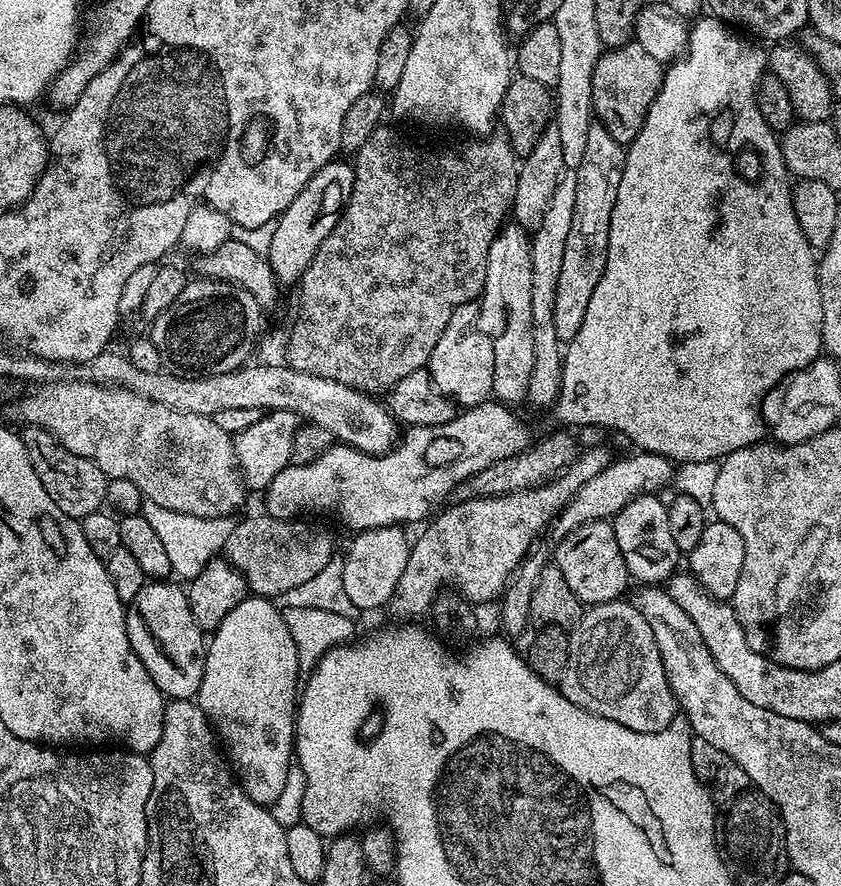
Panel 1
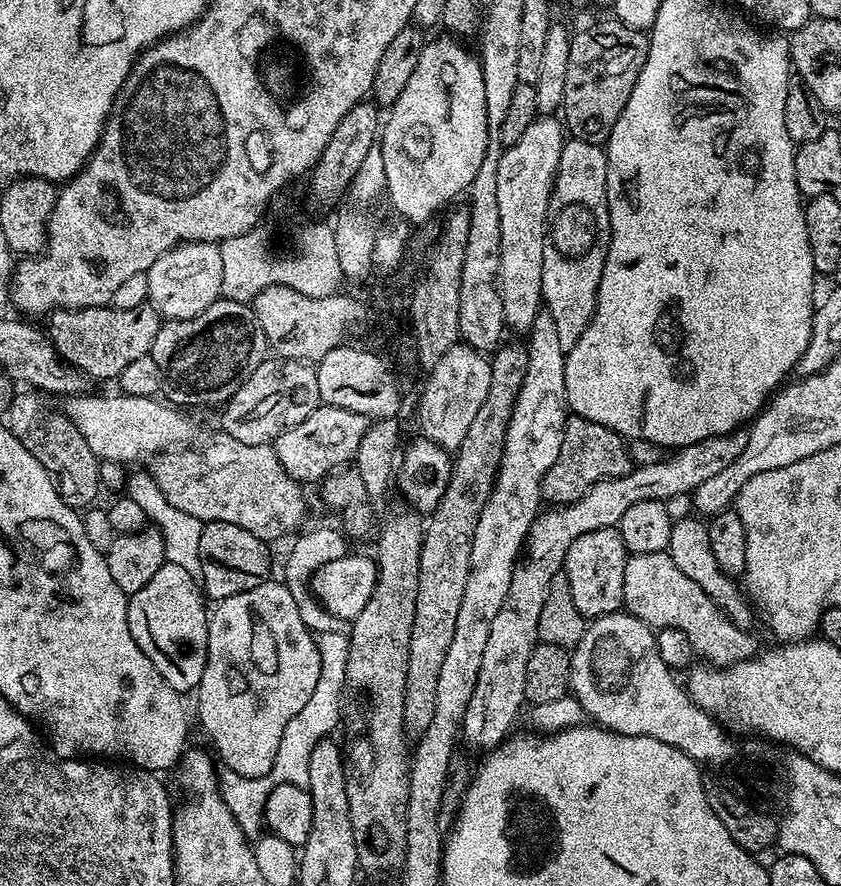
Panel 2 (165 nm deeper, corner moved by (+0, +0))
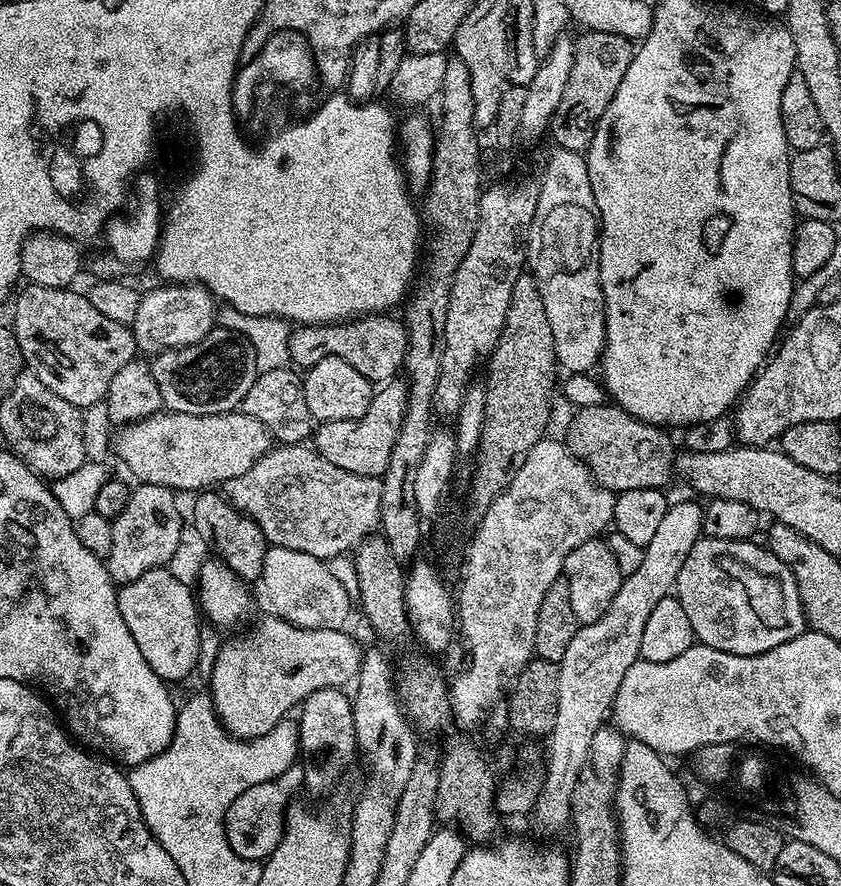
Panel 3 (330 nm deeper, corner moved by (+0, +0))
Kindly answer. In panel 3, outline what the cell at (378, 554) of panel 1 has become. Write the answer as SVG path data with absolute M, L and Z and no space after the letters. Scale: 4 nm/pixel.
M275 546L269 547L268 553L264 555L264 565L260 571L258 581L259 587L264 587L264 592L268 595L268 600L272 603L271 611L282 617L286 622L290 622L299 628L338 628L343 629L344 623L348 620L348 611L352 604L350 593L338 582L330 570L327 569L323 560L314 558L310 554L302 554L298 550L286 550Z

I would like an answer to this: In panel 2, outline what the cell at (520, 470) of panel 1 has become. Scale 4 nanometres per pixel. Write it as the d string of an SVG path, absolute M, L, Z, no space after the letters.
M569 415L562 434L562 450L558 450L558 462L546 470L540 483L540 494L549 505L572 505L592 486L604 479L614 479L627 474L634 465L628 456L628 445L625 437L598 422Z

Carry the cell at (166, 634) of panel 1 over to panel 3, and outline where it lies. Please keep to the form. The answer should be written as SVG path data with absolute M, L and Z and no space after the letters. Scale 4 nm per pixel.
M167 567L155 568L142 578L134 578L134 582L119 585L116 597L118 598L118 610L122 610L122 618L126 626L130 626L130 634L134 634L134 642L138 642L138 650L142 650L142 658L158 674L161 680L184 680L196 668L200 660L200 624L202 625L202 613L198 607L197 597L193 589L188 588L175 576L168 572Z

